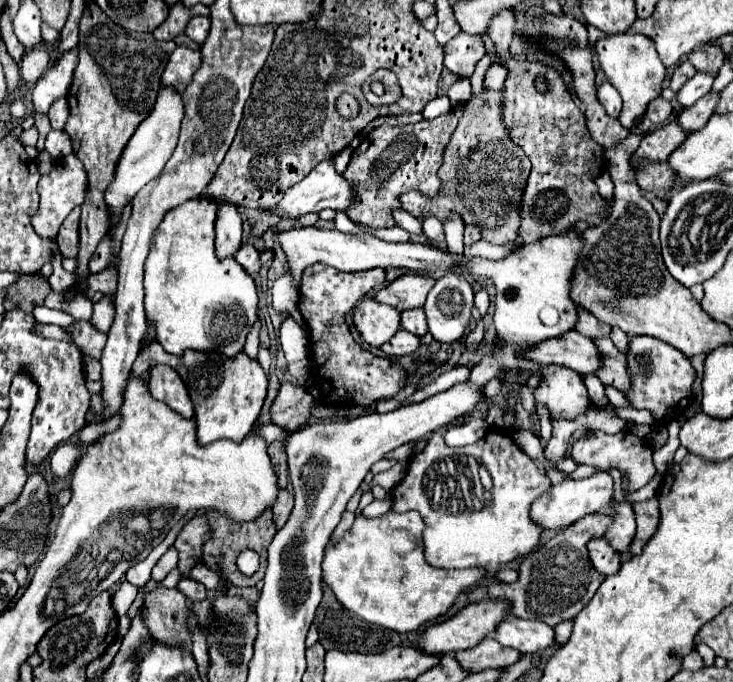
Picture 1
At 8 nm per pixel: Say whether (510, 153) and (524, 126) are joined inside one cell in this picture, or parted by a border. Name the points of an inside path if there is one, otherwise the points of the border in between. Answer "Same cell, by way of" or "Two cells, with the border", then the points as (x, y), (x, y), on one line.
Two cells, with the border (502, 110), (502, 120), (510, 133), (511, 141), (514, 141), (515, 145), (518, 145), (531, 160), (532, 169), (530, 173)

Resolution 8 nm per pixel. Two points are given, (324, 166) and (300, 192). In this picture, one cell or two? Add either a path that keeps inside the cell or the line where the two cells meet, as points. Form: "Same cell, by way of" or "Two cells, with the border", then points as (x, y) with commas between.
Same cell, by way of (328, 177)

